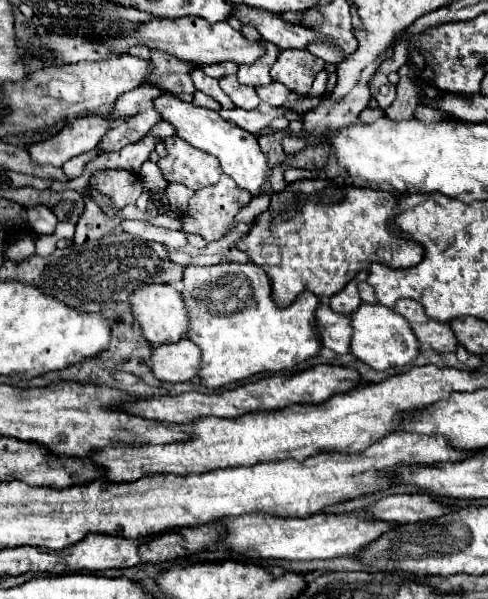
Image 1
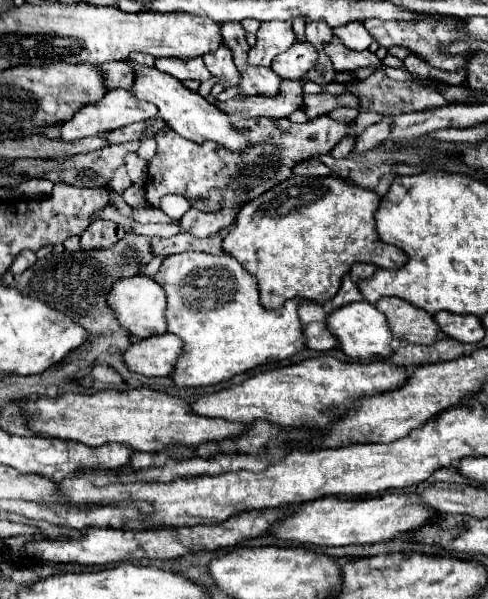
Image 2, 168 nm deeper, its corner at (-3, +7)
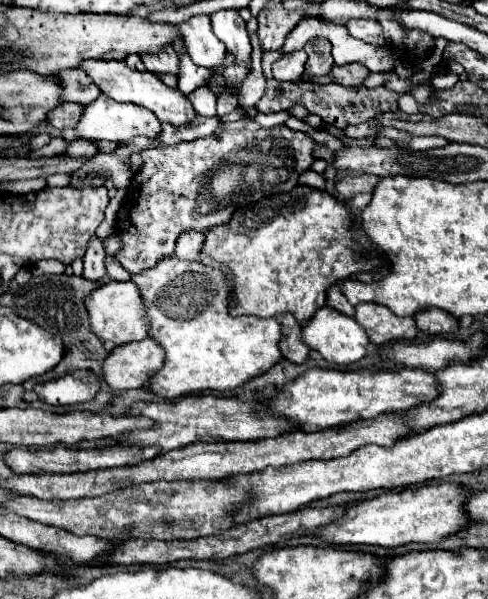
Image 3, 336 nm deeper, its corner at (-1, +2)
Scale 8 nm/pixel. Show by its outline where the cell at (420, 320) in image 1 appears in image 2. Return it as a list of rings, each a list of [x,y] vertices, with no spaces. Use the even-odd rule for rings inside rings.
[[[383,297],[375,303],[375,307],[387,315],[395,337],[417,345],[437,343],[441,329],[435,323],[433,315],[425,309],[419,309],[413,303],[399,297]]]

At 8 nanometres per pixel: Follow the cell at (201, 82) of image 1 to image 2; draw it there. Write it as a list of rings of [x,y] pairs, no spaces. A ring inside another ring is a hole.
[[[201,57],[179,61],[179,59],[155,59],[155,67],[163,73],[173,75],[179,81],[185,79],[197,79],[197,81],[207,81],[211,79],[209,69],[203,65]]]

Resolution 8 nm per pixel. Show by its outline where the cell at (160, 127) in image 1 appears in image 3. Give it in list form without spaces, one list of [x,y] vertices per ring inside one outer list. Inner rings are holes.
[[[89,140],[69,142],[69,146],[65,150],[65,154],[69,154],[69,156],[89,156],[89,154],[95,154],[95,152],[99,152],[99,148]]]

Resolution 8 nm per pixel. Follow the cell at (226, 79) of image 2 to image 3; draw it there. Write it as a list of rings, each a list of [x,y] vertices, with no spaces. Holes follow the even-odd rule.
[[[205,14],[191,16],[189,20],[181,22],[179,28],[185,38],[187,52],[195,64],[211,70],[213,66],[217,66],[225,60],[225,54],[227,54],[225,44],[213,34],[209,16],[205,16]]]

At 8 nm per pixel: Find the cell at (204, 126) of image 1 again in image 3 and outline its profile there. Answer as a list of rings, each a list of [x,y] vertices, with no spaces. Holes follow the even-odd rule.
[[[85,60],[85,62],[79,64],[79,68],[93,80],[93,84],[103,94],[113,98],[115,102],[131,102],[131,104],[143,106],[143,108],[151,110],[161,122],[169,122],[173,126],[183,126],[185,122],[191,122],[191,118],[195,116],[195,110],[193,110],[193,104],[189,102],[189,98],[185,94],[181,94],[179,90],[173,90],[173,88],[165,86],[151,72],[131,70],[121,60]]]

